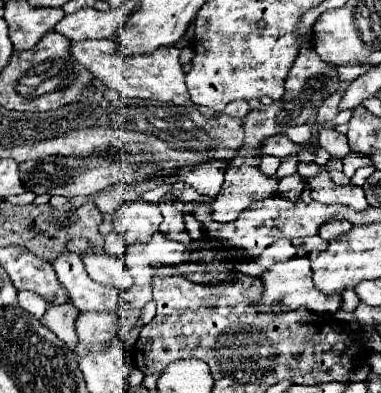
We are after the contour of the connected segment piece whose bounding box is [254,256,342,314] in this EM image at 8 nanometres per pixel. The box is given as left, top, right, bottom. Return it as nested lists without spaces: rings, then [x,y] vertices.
[[[296,256],[284,262],[276,262],[272,268],[268,268],[264,274],[260,274],[260,282],[264,286],[258,302],[254,302],[254,308],[260,312],[270,312],[276,306],[282,310],[296,310],[296,308],[308,308],[318,314],[334,314],[340,308],[342,294],[332,294],[326,296],[320,290],[314,288],[312,284],[312,268],[310,260],[306,256]]]

